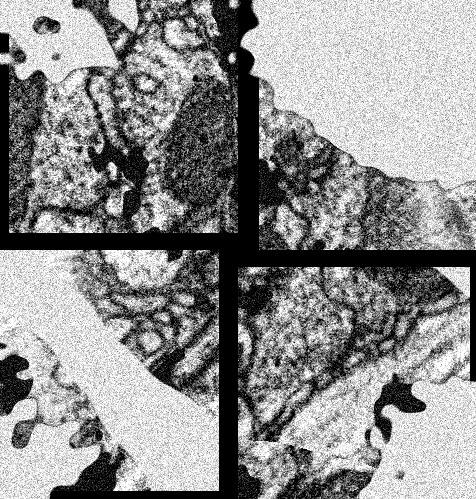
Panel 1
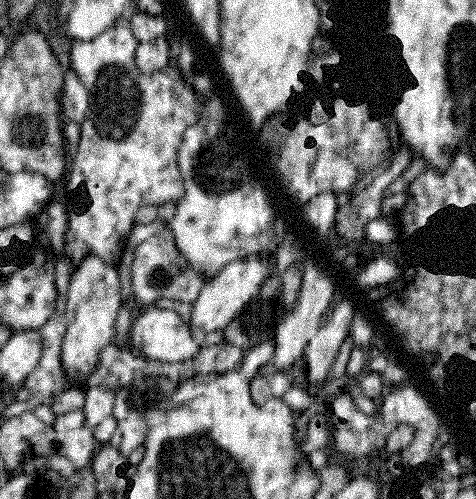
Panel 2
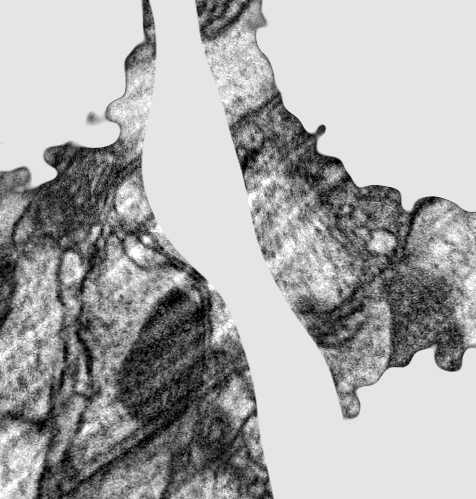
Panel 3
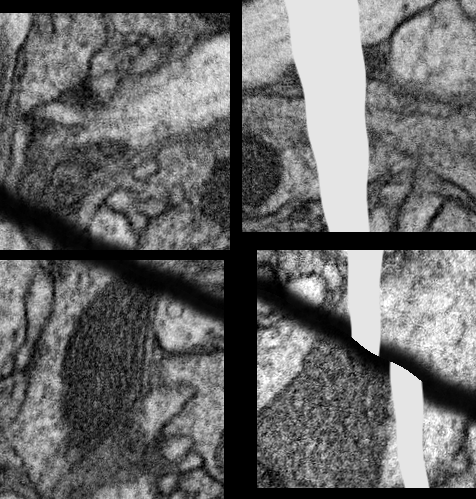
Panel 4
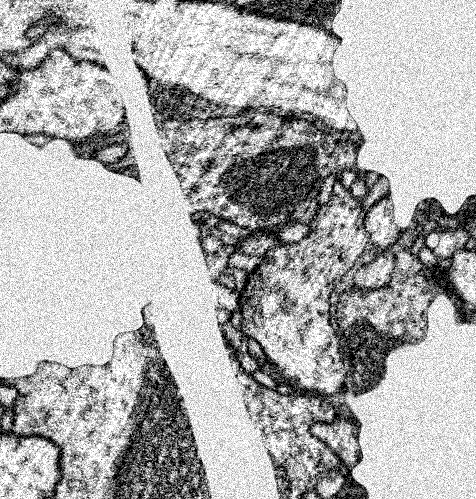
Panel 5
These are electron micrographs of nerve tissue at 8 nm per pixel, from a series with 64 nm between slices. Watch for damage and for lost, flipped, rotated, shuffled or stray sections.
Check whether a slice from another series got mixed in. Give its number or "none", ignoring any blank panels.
2

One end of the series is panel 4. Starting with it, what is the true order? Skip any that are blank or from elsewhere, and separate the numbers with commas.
4, 5, 3, 1

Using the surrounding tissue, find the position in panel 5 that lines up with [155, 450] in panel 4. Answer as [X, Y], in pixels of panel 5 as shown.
[346, 485]

